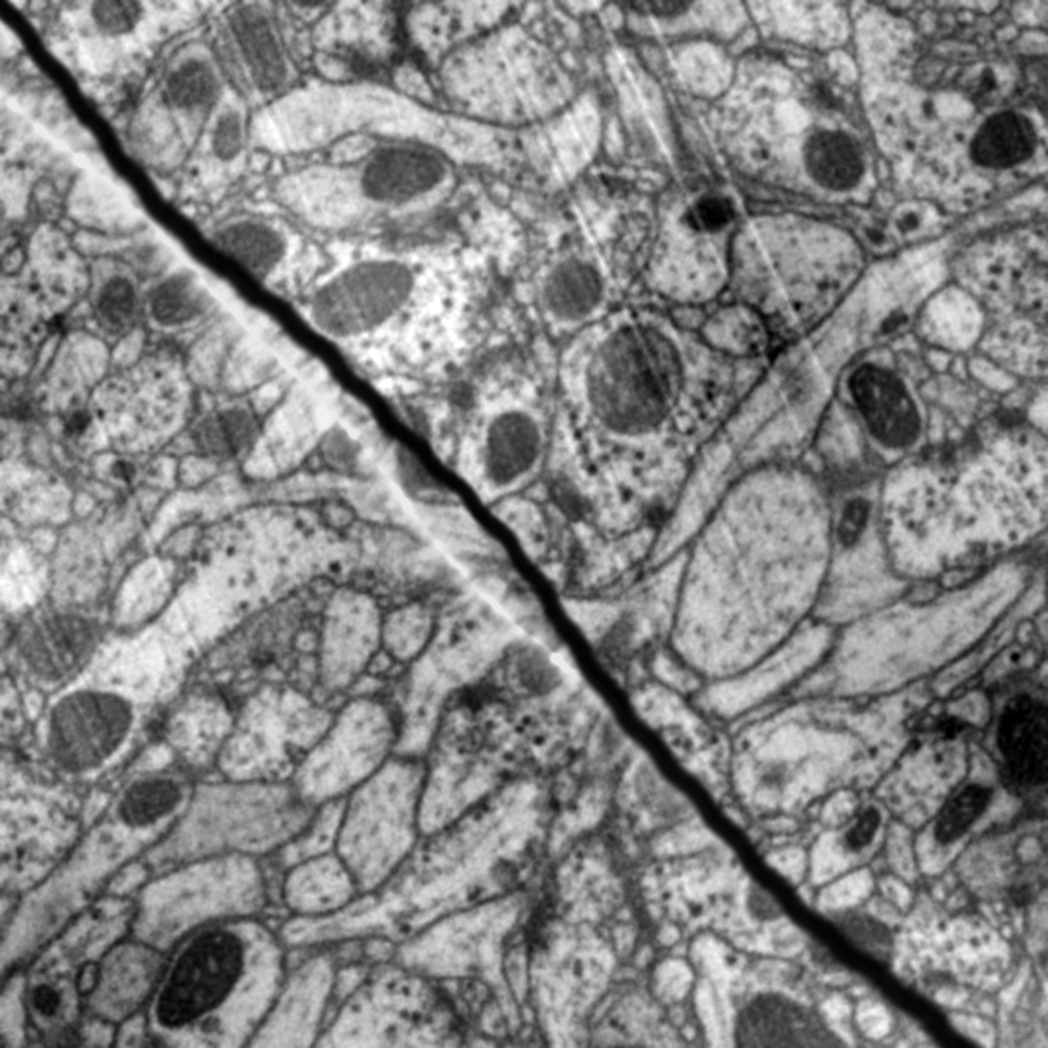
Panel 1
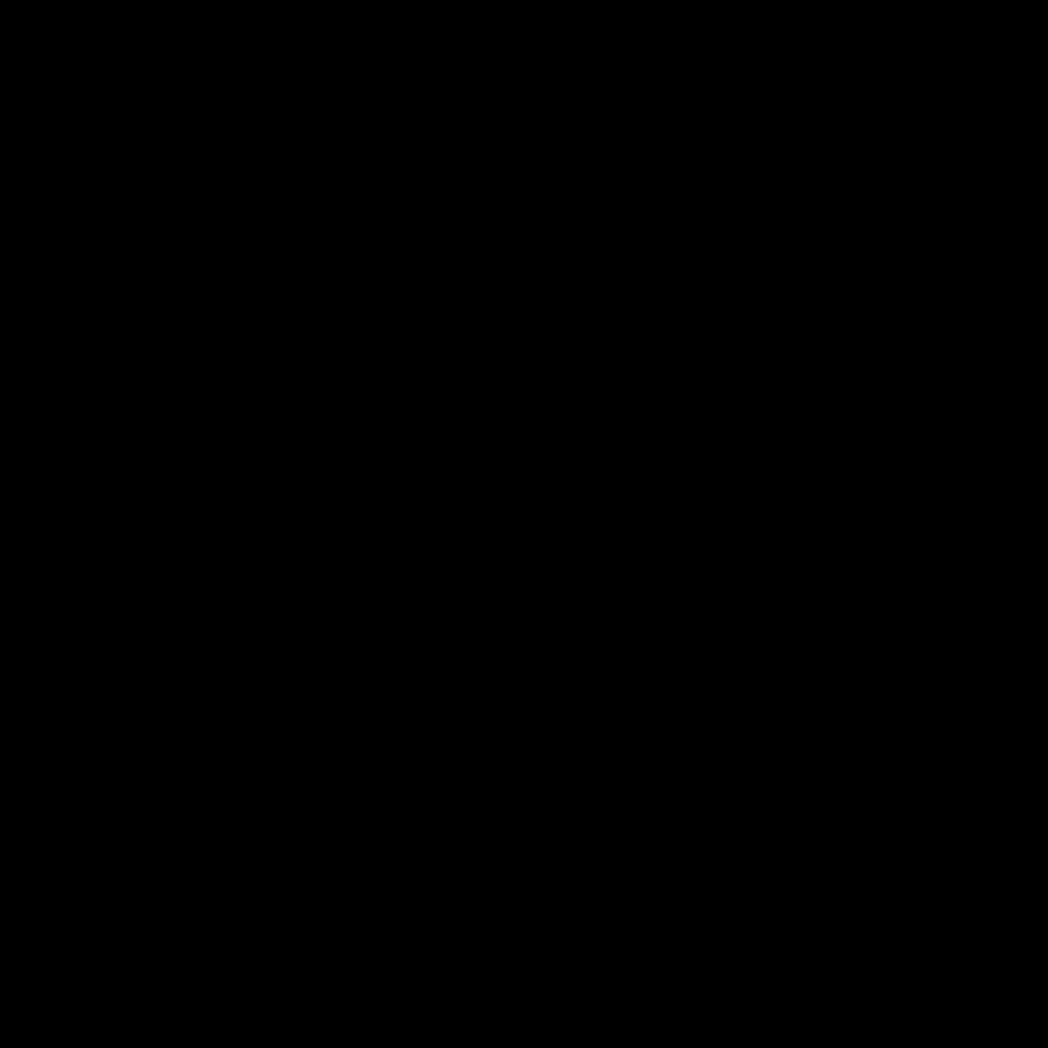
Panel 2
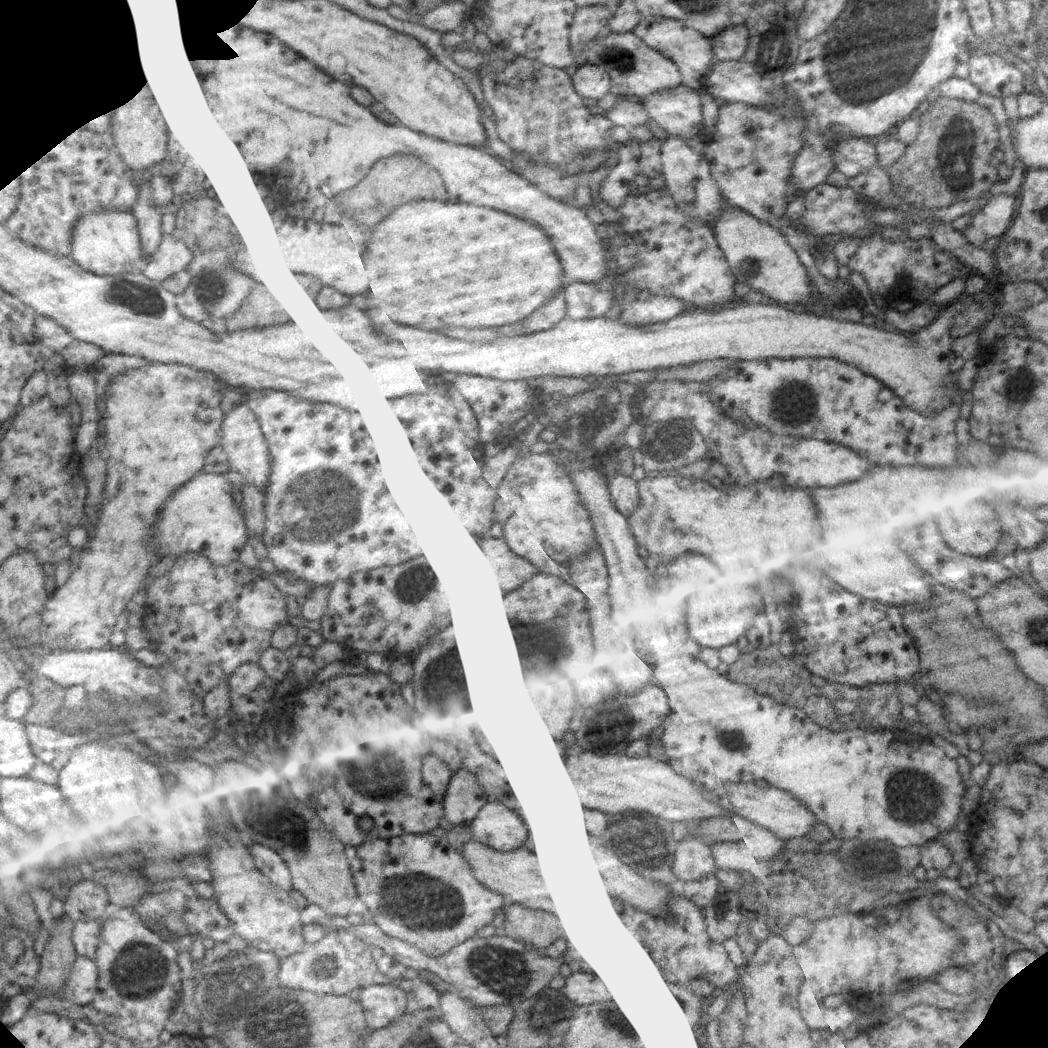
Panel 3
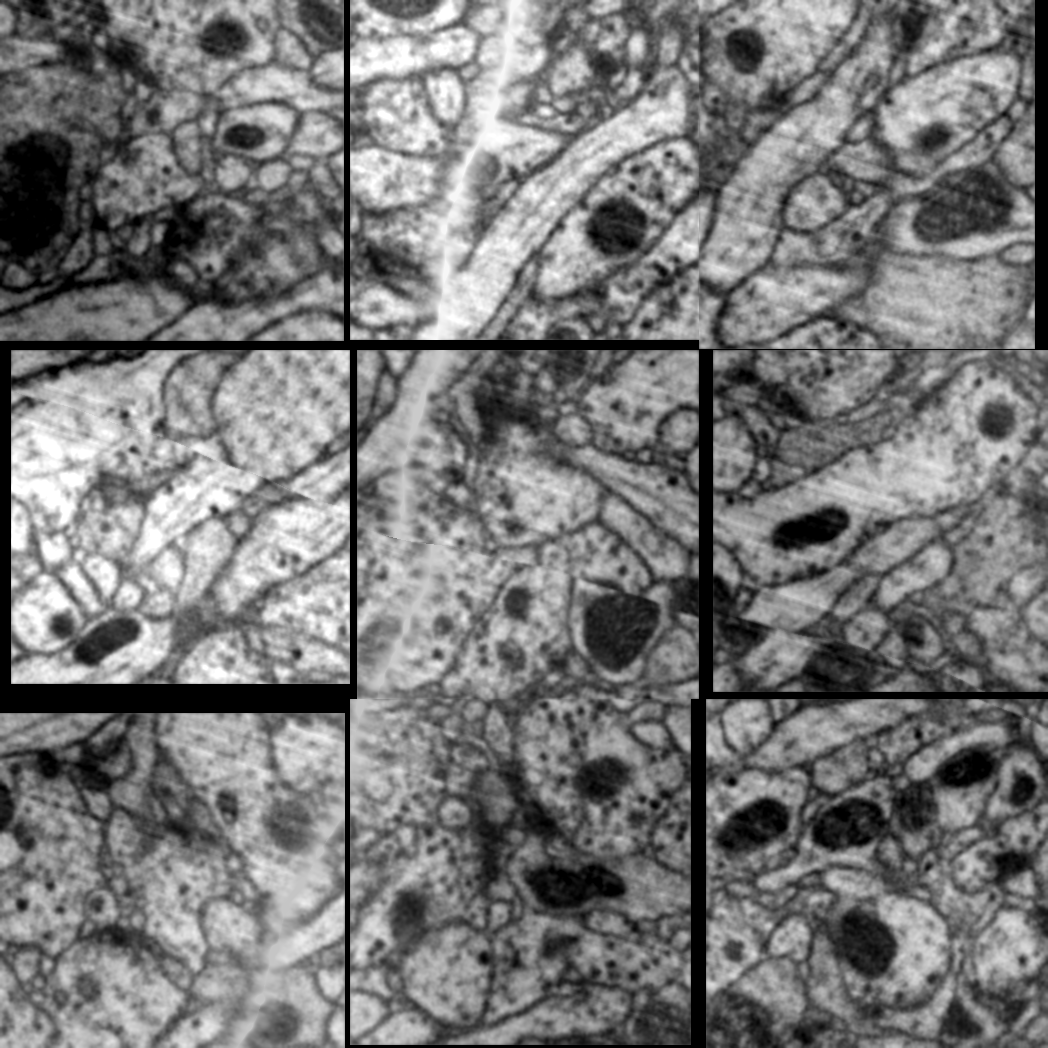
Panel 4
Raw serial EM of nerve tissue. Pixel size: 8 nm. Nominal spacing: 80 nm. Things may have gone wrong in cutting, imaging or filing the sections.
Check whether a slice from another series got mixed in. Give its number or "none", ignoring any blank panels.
none

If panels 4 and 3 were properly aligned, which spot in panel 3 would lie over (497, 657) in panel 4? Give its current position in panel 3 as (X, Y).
(359, 605)

